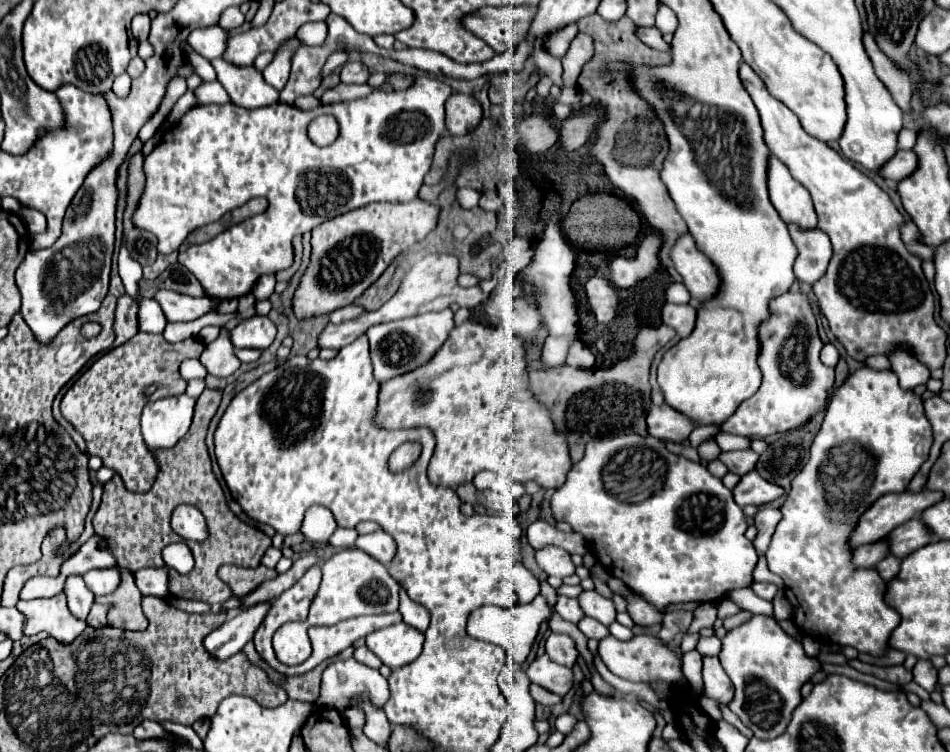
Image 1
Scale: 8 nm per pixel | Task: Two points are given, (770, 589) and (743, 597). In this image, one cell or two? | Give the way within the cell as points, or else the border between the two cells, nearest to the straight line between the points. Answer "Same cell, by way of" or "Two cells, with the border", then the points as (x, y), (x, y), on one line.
Two cells, with the border (751, 586), (752, 590), (754, 590), (754, 592), (760, 598), (767, 601), (771, 601)

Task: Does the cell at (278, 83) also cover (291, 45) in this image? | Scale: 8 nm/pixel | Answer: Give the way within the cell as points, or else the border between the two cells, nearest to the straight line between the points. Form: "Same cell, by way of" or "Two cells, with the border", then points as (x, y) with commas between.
Same cell, by way of (276, 81)

